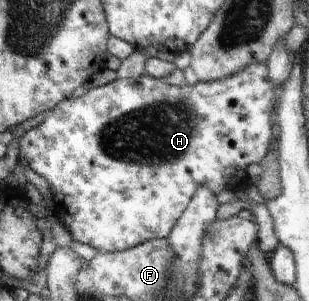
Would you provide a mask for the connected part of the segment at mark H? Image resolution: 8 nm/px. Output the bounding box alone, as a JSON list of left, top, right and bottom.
[19,62,278,252]

